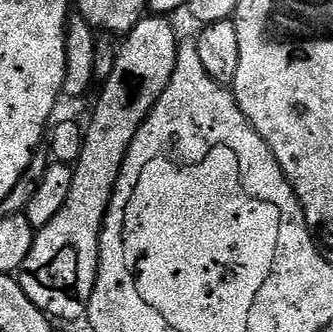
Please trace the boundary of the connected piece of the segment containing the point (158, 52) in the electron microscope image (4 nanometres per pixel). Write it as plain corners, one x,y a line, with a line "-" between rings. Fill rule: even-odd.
145,16
129,34
123,35
114,72
99,87
100,99
92,110
92,123
87,123
84,131
84,147
72,172
74,184
70,184
70,197
62,212
36,231
30,256
20,265
20,287
46,315
87,315
100,267
100,232
128,149
174,76
178,37
168,22
171,21
164,16

